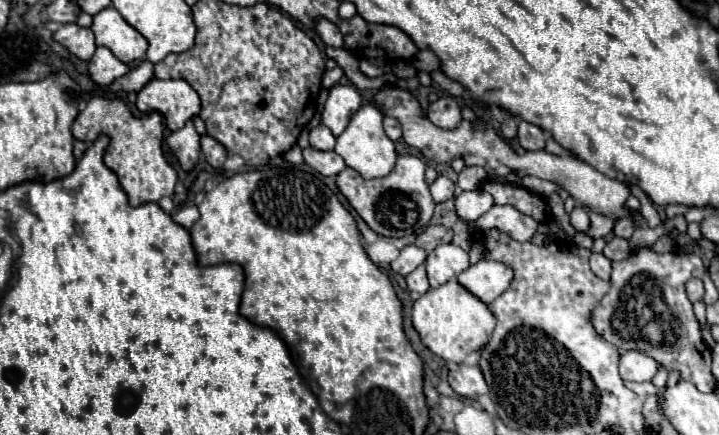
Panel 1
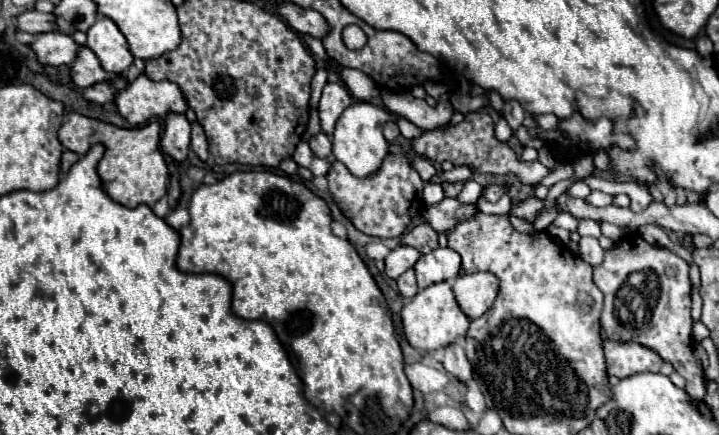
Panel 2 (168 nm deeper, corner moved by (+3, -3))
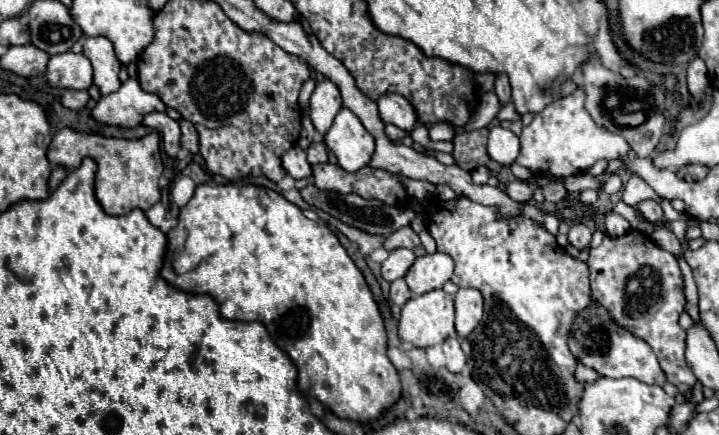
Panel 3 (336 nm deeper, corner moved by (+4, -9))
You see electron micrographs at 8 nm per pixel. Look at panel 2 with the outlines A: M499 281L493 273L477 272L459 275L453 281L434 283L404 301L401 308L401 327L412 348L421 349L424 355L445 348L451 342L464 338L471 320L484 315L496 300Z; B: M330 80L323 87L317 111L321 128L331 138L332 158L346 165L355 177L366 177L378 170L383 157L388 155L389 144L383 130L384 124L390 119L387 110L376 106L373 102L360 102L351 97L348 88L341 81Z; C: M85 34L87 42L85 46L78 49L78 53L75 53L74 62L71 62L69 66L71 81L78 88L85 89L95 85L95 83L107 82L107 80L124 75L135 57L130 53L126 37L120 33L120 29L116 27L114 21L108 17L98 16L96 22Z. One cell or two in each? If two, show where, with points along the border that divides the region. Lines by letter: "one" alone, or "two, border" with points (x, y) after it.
A: two, border (452, 281), (451, 288), (457, 305), (470, 320)
B: two, border (354, 99), (339, 115), (330, 137)
C: two, border (85, 46), (92, 51), (98, 63), (105, 70), (116, 76)

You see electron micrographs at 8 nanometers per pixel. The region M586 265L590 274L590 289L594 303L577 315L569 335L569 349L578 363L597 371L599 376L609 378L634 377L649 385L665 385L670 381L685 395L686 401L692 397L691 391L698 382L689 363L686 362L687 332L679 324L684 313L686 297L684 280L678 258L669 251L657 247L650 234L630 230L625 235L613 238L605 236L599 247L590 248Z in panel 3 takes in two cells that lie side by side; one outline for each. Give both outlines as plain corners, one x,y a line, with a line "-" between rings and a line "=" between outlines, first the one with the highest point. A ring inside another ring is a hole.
630,230
625,235
613,238
605,236
599,247
590,248
586,265
590,274
590,289
594,302
608,311
613,323
643,339
653,349
661,370
685,395
686,401
692,397
691,391
698,382
689,363
686,362
687,332
679,324
684,313
686,297
684,280
678,258
669,251
657,247
650,234
=
594,302
589,309
579,313
574,320
568,340
569,349
578,363
597,371
599,376
609,378
634,377
649,385
665,385
667,376
653,349
643,339
639,339
622,327
613,323
605,308

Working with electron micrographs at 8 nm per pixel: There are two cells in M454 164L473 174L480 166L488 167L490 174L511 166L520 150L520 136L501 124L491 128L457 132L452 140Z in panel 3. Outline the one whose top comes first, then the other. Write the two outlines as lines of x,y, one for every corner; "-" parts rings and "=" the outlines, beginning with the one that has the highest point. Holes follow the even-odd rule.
501,124
488,128
487,152
497,163
511,166
520,150
520,136
=
488,128
457,132
452,140
454,164
463,171
473,174
480,166
488,167
490,174
497,174
503,169
502,163
497,163
487,152

